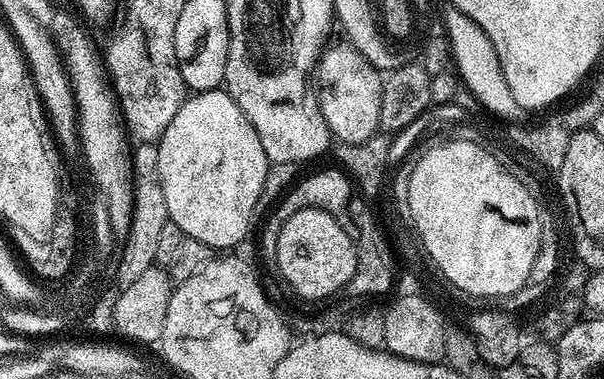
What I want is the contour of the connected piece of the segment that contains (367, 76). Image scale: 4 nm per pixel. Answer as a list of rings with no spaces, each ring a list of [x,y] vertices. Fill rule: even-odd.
[[[346,43],[324,48],[316,64],[316,74],[321,78],[321,106],[332,136],[342,144],[367,143],[378,132],[380,97],[383,75],[365,58]]]

